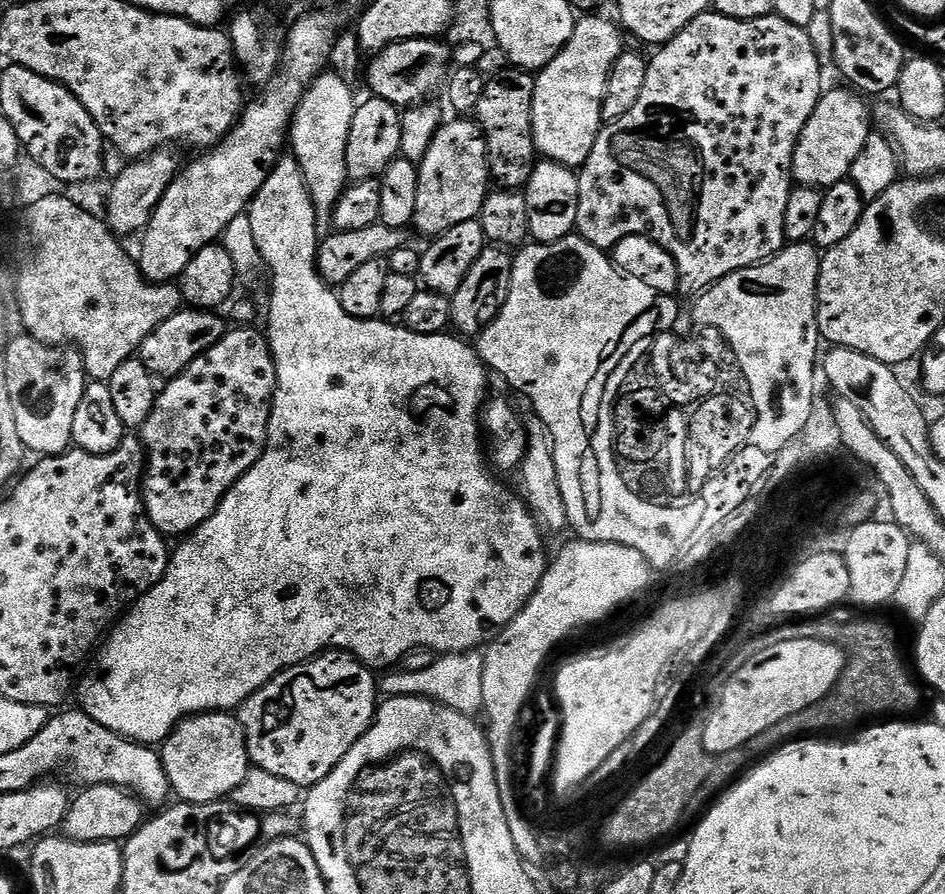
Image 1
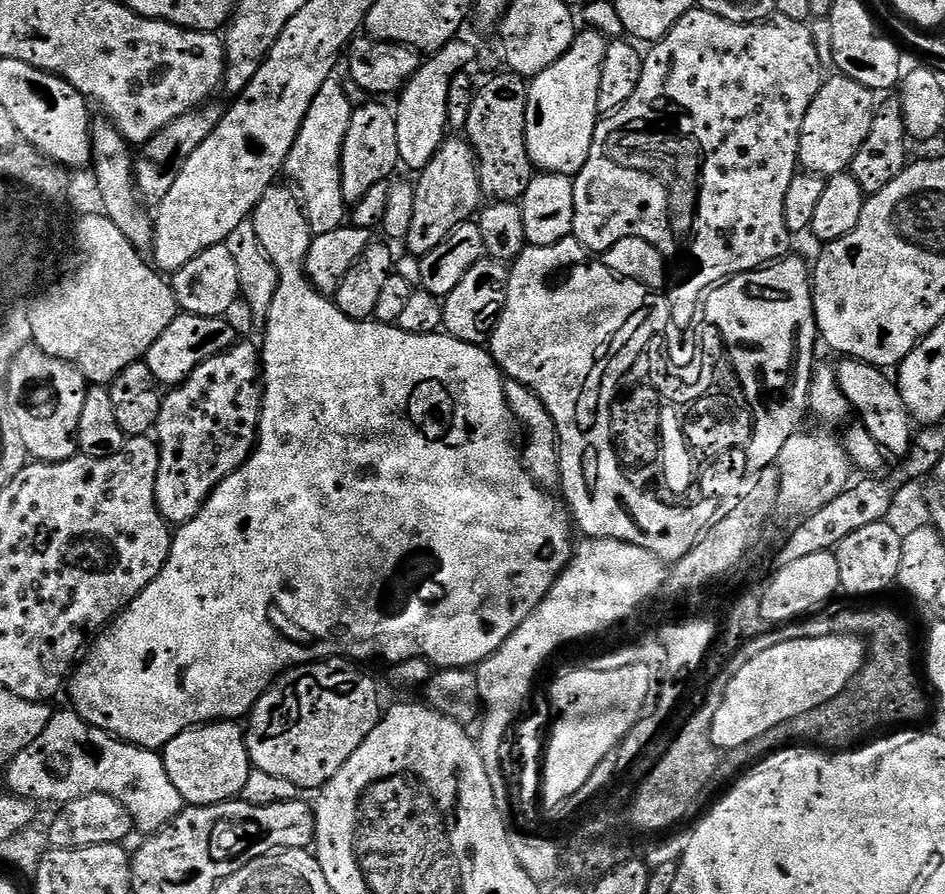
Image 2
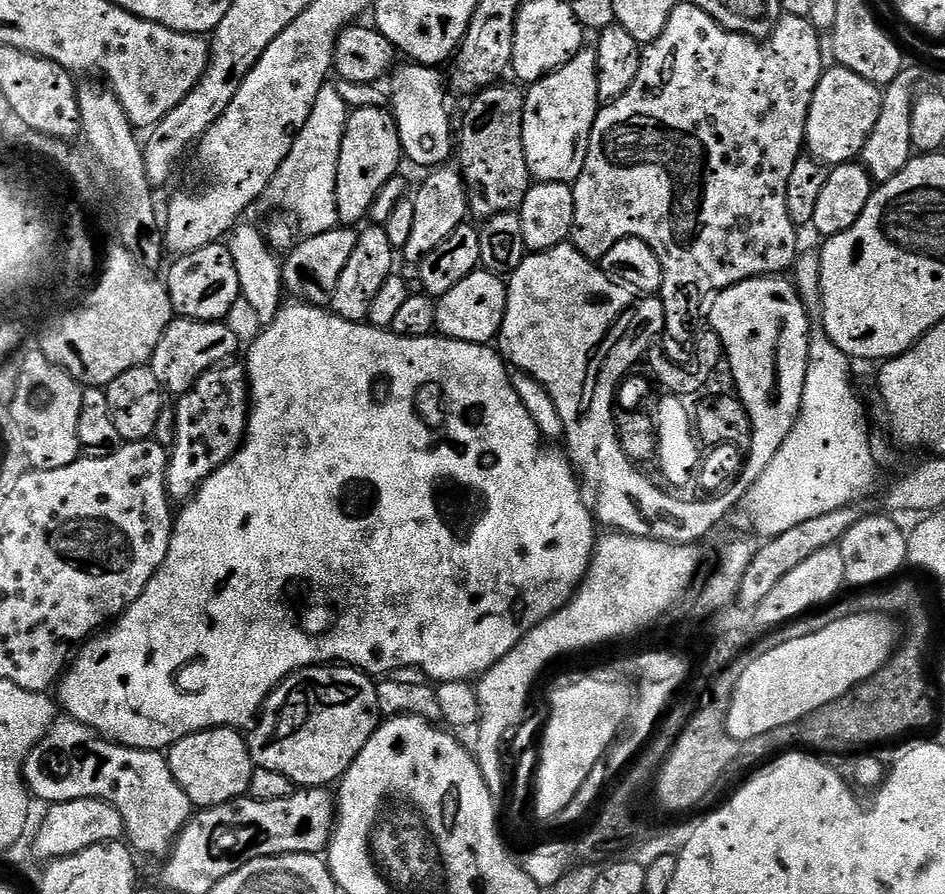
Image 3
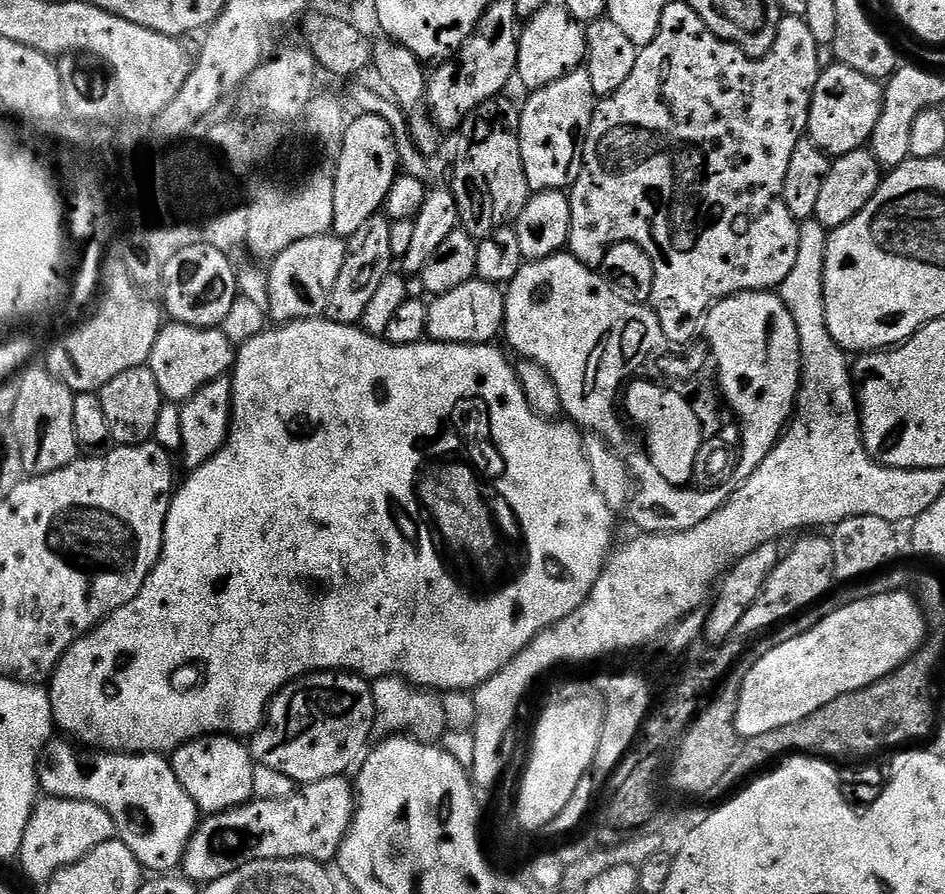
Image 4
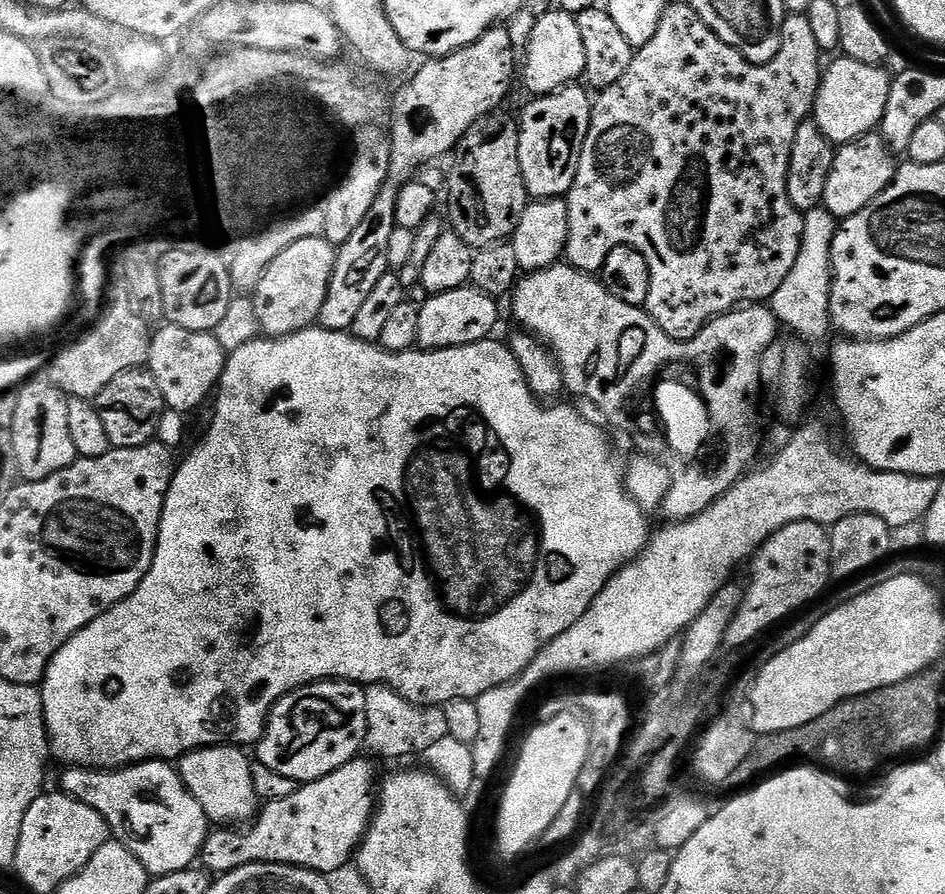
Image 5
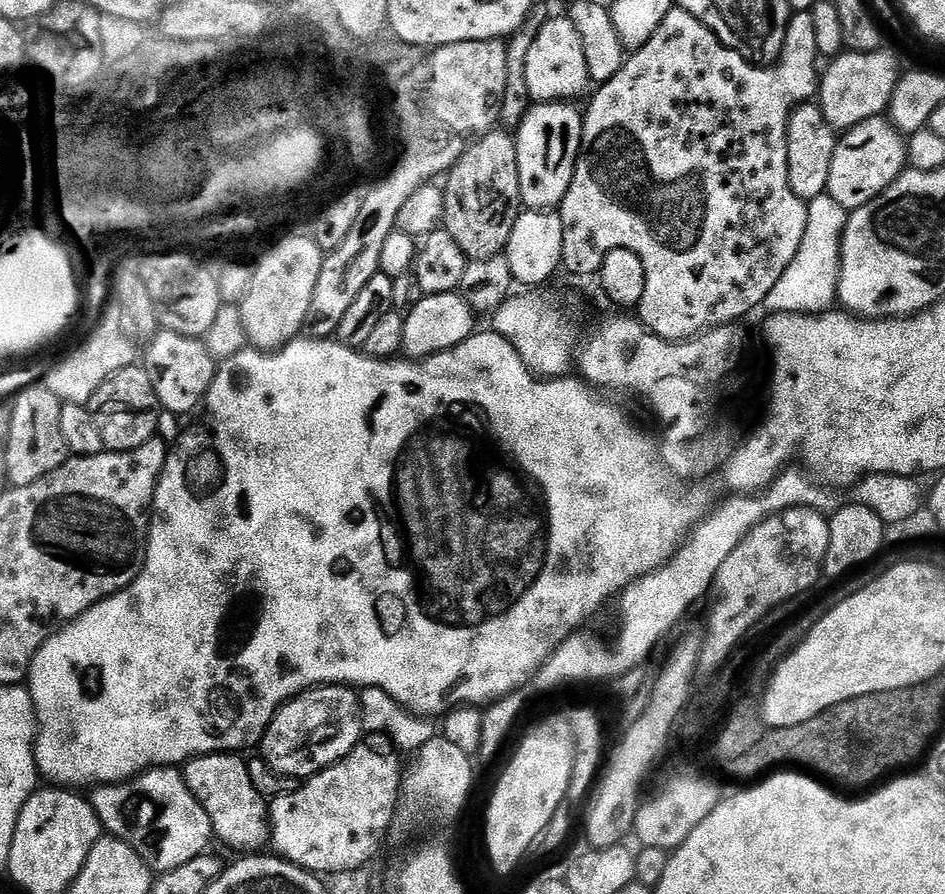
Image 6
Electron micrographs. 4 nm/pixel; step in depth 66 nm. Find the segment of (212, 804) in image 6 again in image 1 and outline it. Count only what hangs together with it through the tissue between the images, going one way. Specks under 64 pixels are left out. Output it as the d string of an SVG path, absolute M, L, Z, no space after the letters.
M201 712L199 716L180 721L162 745L162 759L173 793L185 804L214 804L231 797L232 792L242 786L242 778L246 778L250 767L244 728L239 719L228 712Z

